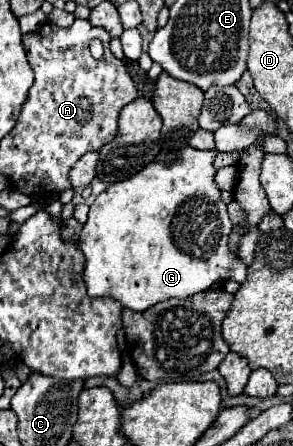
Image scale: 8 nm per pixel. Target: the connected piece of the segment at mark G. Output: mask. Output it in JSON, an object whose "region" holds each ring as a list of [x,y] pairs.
{"region":[[[185,146],[181,152],[177,152],[177,158],[171,162],[171,164],[163,164],[163,162],[151,162],[147,164],[143,170],[139,170],[135,176],[127,178],[125,182],[117,182],[113,186],[109,186],[105,192],[101,192],[95,202],[91,204],[91,210],[89,210],[89,220],[87,224],[83,226],[81,230],[81,236],[79,236],[79,248],[83,250],[87,262],[85,262],[85,272],[83,272],[83,280],[85,280],[85,286],[87,286],[87,294],[91,298],[103,298],[103,296],[111,296],[115,300],[119,300],[125,308],[129,310],[147,310],[159,302],[165,302],[165,300],[171,300],[171,298],[189,298],[197,292],[203,292],[203,290],[209,290],[215,282],[219,280],[235,280],[235,282],[243,282],[245,276],[247,276],[247,266],[245,262],[239,258],[239,254],[235,254],[229,246],[229,236],[233,232],[233,224],[229,220],[229,214],[227,214],[227,204],[221,200],[221,190],[217,188],[215,184],[215,166],[213,166],[213,160],[215,160],[217,152],[215,150],[197,150],[197,148],[191,148],[191,146]]]}

